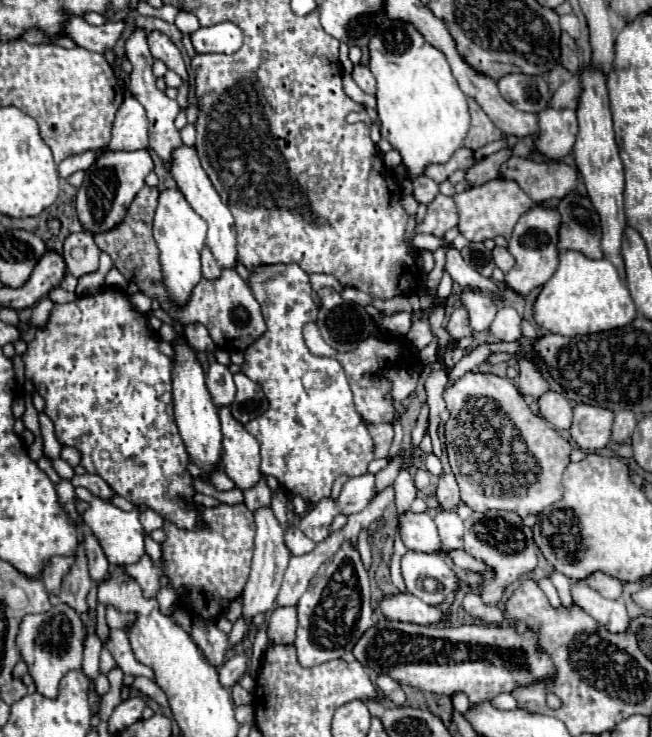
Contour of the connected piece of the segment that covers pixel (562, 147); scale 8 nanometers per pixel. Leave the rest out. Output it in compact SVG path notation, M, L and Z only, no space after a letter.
M548 107L538 115L538 137L534 145L550 161L560 161L572 151L576 135L578 135L576 111L572 109L556 111Z

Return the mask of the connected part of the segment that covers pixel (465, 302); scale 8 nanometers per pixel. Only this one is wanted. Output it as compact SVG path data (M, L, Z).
M464 289L460 293L460 301L462 301L462 307L468 311L472 331L486 331L496 313L496 305L492 303L492 299L480 291Z

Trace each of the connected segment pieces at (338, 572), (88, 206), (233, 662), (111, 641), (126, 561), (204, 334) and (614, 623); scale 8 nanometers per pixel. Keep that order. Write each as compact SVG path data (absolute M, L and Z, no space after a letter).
M344 541L334 557L320 565L306 593L300 597L296 611L298 629L294 647L302 667L314 667L338 659L346 651L352 651L358 637L362 637L362 633L370 629L370 625L374 625L368 571L362 565L360 553L354 543Z
M146 149L142 151L106 151L96 163L86 171L84 183L78 189L76 197L76 213L82 227L92 233L106 233L112 231L116 225L124 221L124 215L134 201L136 193L144 187L146 175L154 169L152 157Z
M238 653L238 655L232 655L222 667L220 671L224 671L224 677L222 677L222 685L224 687L232 687L248 669L248 655L246 653Z
M110 629L109 638L103 642L103 647L112 653L117 665L124 674L134 677L144 676L154 680L152 669L136 660L124 630Z
M92 499L90 501L90 509L82 513L82 519L84 519L84 525L90 527L90 531L94 533L94 537L98 539L98 543L102 545L104 549L104 555L106 559L110 561L110 565L132 565L132 563L138 563L140 557L146 553L144 551L144 529L138 521L138 513L132 511L132 513L126 513L118 507L114 507L112 503L106 503L102 499Z
M190 323L184 327L184 337L196 351L216 351L216 345L212 337L208 335L208 329L200 323Z
M582 583L572 585L572 599L576 605L582 605L582 609L586 609L586 613L590 613L596 621L600 621L610 633L624 633L630 625L630 617L622 599L606 599Z

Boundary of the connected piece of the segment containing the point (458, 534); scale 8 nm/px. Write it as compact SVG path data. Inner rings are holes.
M438 511L434 515L434 523L438 527L438 535L442 541L442 547L446 551L452 549L462 549L462 533L464 533L464 523L456 515L456 511Z

